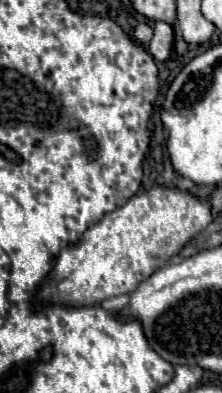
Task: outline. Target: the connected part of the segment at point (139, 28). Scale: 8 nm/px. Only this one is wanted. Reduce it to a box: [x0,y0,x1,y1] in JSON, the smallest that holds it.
[134,23,152,45]

